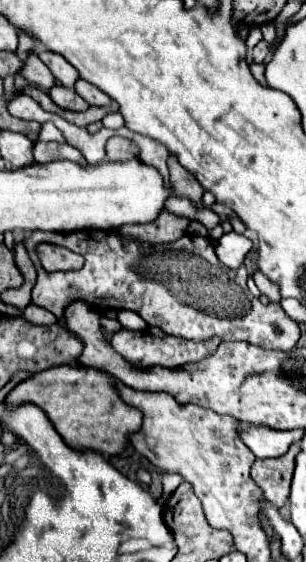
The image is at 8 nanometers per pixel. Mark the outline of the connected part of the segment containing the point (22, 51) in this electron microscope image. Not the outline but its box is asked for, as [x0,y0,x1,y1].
[16,31,36,61]

